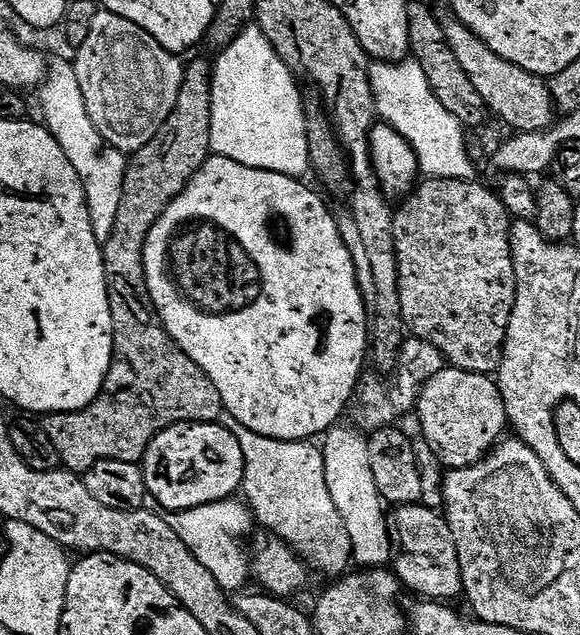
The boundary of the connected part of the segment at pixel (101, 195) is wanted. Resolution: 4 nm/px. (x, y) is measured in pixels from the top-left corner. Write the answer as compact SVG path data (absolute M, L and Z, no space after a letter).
M69 57L49 59L46 80L37 94L42 101L41 121L56 144L64 148L64 156L68 156L72 168L76 168L76 176L80 176L80 184L84 184L92 232L96 232L98 242L105 244L108 236L112 236L116 212L120 212L120 196L124 192L124 176L128 165L127 155L108 144L108 140L104 140L104 136L96 132L96 124L92 124L86 111L84 92L80 92L80 80L76 80L76 68Z

